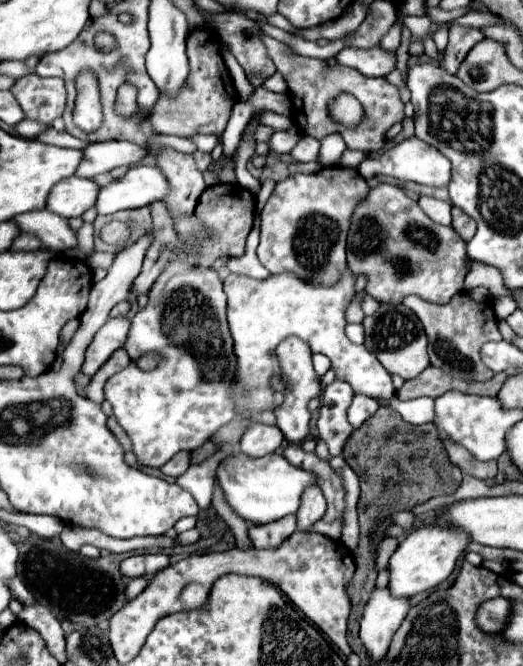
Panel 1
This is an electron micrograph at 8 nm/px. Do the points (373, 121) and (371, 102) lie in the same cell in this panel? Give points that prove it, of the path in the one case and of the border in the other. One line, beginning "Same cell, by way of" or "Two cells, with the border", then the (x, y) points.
Same cell, by way of (370, 112)

